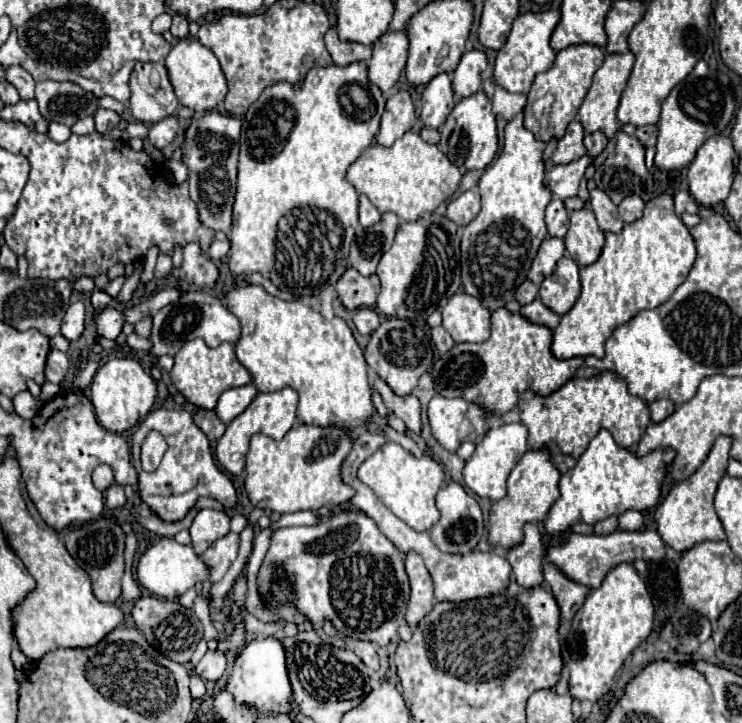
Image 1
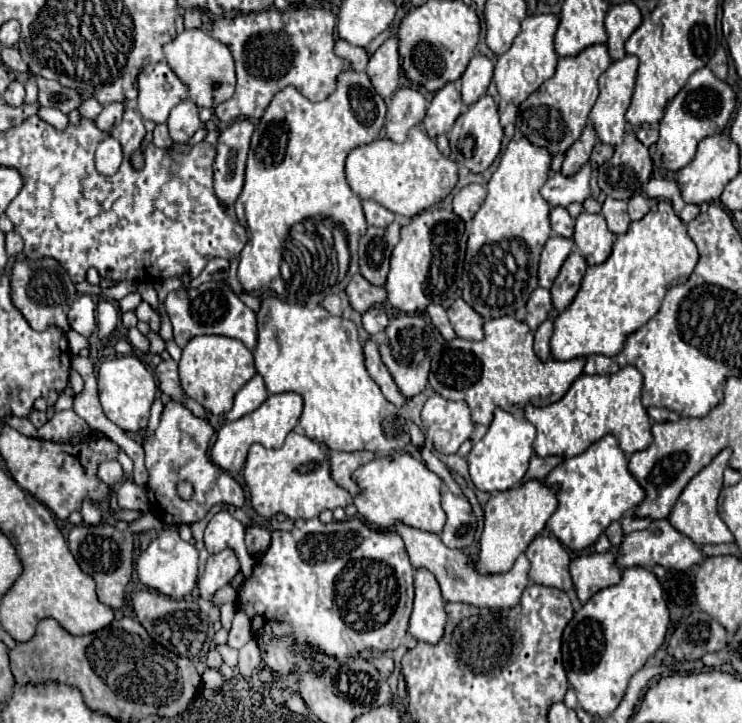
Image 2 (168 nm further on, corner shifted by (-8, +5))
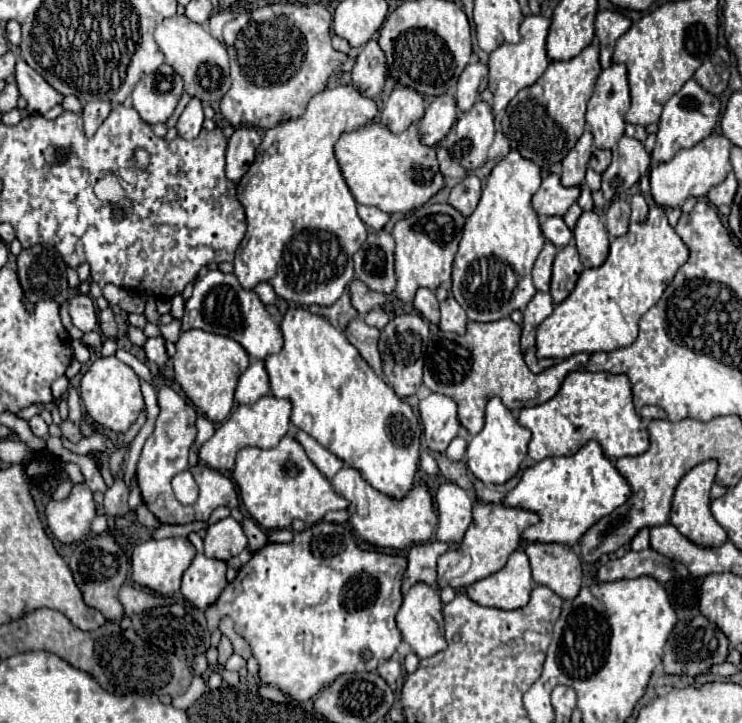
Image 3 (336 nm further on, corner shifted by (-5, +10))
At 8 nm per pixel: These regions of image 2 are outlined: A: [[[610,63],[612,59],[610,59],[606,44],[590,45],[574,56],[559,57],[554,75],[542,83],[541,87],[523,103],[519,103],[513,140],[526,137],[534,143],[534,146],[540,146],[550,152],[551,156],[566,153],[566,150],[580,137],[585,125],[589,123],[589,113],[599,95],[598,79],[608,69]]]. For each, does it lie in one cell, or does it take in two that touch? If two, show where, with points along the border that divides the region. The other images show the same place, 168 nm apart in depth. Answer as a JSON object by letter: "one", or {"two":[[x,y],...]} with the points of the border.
{"A":"one"}

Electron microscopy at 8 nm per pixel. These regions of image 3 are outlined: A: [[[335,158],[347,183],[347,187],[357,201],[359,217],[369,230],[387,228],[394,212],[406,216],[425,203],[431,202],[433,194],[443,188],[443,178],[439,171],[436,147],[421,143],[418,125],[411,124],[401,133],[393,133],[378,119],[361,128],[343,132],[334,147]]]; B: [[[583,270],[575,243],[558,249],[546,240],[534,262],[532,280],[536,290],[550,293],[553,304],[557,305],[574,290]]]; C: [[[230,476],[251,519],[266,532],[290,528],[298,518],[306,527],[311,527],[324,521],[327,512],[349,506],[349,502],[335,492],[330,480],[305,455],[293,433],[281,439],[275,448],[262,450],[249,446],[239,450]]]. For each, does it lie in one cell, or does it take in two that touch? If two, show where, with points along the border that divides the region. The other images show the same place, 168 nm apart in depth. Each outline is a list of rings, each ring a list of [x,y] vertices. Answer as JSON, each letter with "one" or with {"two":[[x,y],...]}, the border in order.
{"A":{"two":[[358,204],[374,205],[391,216]]},"B":{"two":[[558,249],[551,267],[550,292]]},"C":"one"}

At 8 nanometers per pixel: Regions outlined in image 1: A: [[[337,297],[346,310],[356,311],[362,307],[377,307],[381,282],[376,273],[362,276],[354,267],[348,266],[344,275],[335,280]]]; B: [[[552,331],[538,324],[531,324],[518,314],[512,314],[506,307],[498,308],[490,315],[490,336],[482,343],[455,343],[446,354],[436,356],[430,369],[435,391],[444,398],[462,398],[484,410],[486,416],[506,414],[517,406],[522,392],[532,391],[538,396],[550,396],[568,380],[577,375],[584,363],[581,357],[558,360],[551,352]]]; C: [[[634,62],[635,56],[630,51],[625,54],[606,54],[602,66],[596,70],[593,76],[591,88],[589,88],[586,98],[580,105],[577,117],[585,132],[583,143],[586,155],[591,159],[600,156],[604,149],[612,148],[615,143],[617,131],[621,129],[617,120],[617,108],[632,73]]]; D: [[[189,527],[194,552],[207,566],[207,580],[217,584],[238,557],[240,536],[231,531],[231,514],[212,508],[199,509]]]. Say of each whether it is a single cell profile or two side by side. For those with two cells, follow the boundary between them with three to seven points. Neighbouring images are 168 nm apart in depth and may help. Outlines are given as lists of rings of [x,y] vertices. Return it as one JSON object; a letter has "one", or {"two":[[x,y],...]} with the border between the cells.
{"A":"one","B":"one","C":{"two":[[585,134],[600,130],[606,136],[608,147]]},"D":{"two":[[230,532],[216,539],[199,555]]}}

